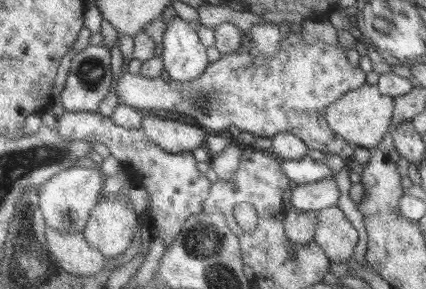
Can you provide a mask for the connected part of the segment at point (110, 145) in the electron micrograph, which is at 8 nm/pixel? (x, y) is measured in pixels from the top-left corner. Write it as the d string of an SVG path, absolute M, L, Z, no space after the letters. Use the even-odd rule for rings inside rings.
M64 111L57 119L57 132L71 140L93 140L103 151L108 151L119 162L129 176L141 178L150 197L150 208L146 218L153 220L153 228L157 237L163 237L167 248L181 232L185 222L194 215L206 210L206 202L210 195L211 182L205 174L197 169L197 161L191 152L170 153L157 146L142 129L130 129L117 126L109 117L93 112Z

